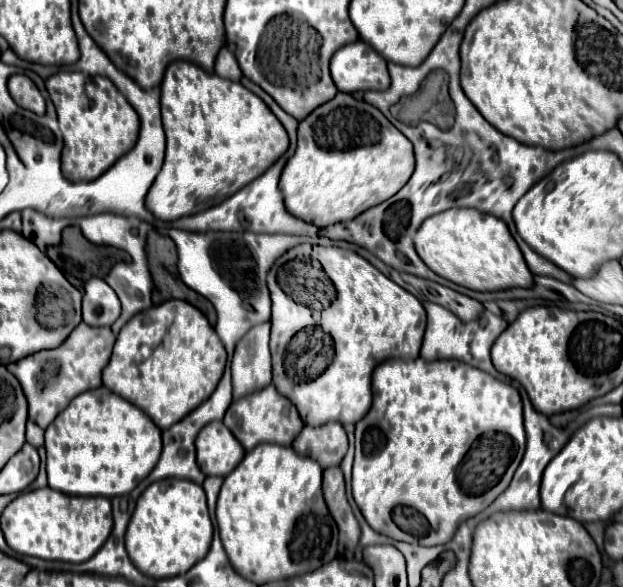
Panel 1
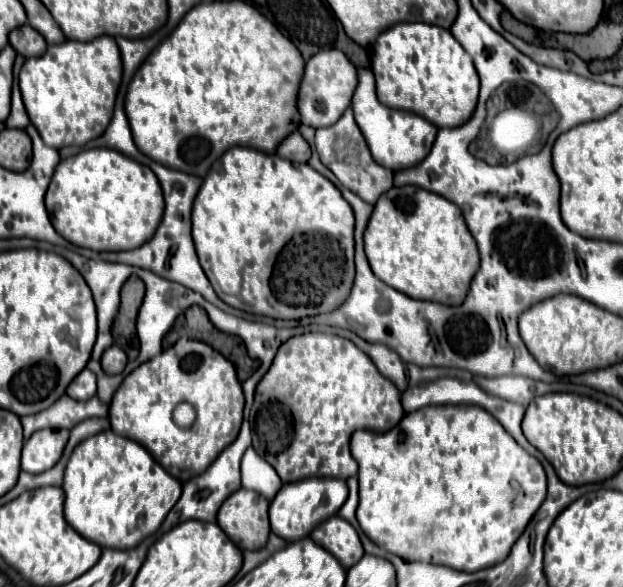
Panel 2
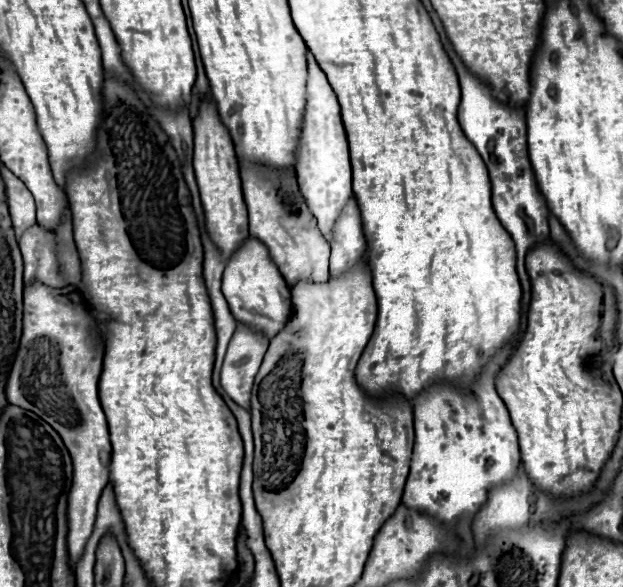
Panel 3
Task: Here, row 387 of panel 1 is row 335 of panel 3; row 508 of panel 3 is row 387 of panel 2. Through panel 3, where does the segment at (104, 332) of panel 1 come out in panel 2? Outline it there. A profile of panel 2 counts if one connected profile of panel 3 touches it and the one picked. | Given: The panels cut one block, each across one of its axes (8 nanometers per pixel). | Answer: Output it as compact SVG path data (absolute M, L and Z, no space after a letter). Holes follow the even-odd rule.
M88 368L82 370L82 372L70 382L66 394L68 394L70 398L80 400L80 402L92 398L92 396L96 394L96 376L94 376Z

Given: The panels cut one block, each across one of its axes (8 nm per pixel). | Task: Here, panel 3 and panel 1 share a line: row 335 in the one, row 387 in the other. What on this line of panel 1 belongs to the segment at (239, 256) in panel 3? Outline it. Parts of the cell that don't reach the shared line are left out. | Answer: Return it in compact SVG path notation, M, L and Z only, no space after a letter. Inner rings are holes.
M274 384L266 386L264 390L252 392L240 400L234 400L226 410L224 424L242 442L246 452L262 442L276 442L280 446L290 446L292 440L296 438L296 434L304 426L304 422L298 416L296 406L286 396L282 396Z

